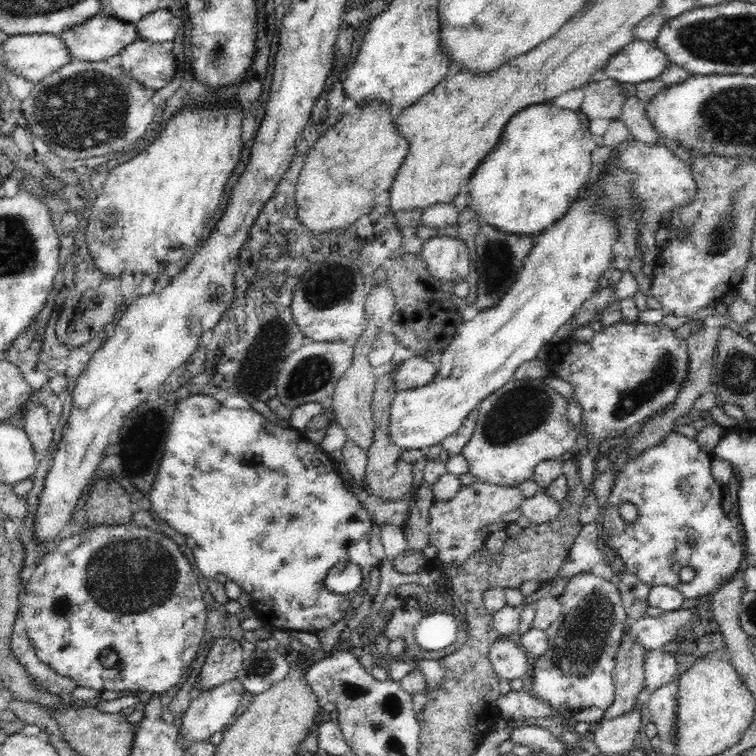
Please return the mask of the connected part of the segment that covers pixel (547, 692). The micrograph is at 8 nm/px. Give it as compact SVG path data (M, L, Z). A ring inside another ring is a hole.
M589 572L577 574L565 584L564 593L559 596L559 601L561 614L545 631L549 648L540 657L532 659L533 696L547 702L554 709L563 706L574 713L591 706L608 710L615 696L612 678L615 658L624 638L623 632L628 620L627 613L622 607L617 583L615 580L596 577Z

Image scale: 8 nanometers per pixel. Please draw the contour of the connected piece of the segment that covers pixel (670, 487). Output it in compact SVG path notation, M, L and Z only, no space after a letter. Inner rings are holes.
M673 431L658 446L640 451L615 477L608 508L601 516L601 527L609 536L625 568L650 587L669 586L679 590L685 598L699 598L707 595L721 581L730 580L744 566L744 536L738 530L741 523L724 514L722 485L712 476L712 459L712 454L700 448L696 439ZM626 502L638 509L638 518L631 524L622 524L620 520L619 509ZM692 542L695 542L695 547L690 547ZM683 566L692 566L694 569L692 581L680 581L678 572Z

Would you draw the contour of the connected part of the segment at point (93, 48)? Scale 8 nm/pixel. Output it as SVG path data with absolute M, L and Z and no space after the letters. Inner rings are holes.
M100 14L59 34L72 60L106 61L139 38L135 24Z

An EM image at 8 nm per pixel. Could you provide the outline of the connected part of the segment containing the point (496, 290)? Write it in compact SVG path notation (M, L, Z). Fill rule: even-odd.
M491 224L479 226L476 235L476 272L478 274L477 299L474 306L478 312L496 306L497 302L506 294L506 291L516 280L517 274L522 268L523 260L533 247L530 235L508 233L498 230Z

